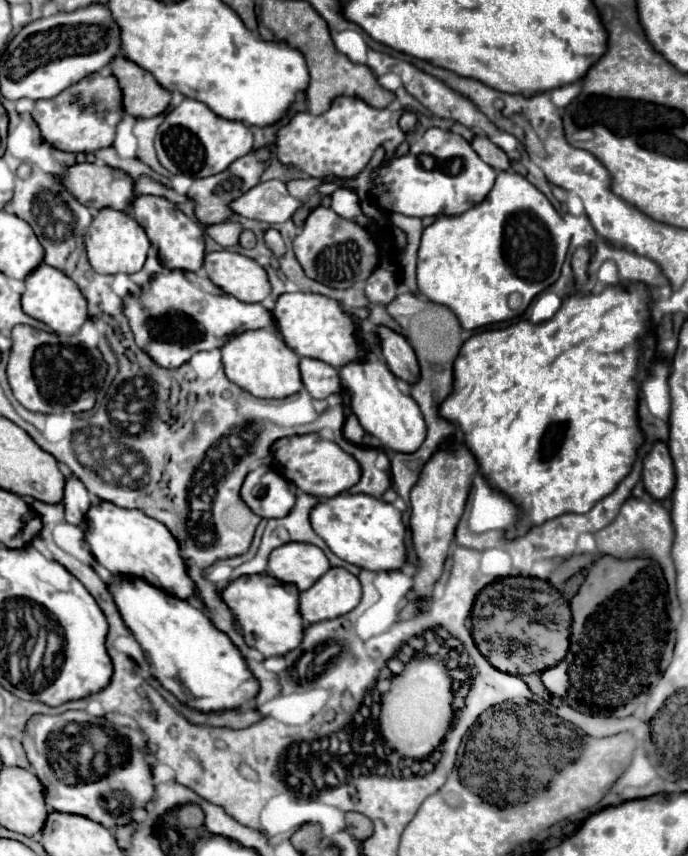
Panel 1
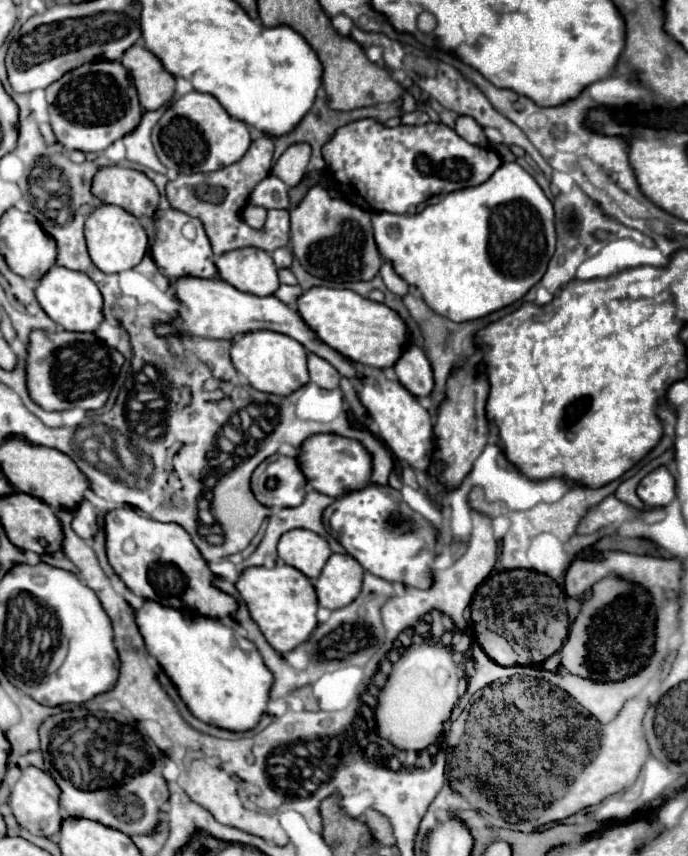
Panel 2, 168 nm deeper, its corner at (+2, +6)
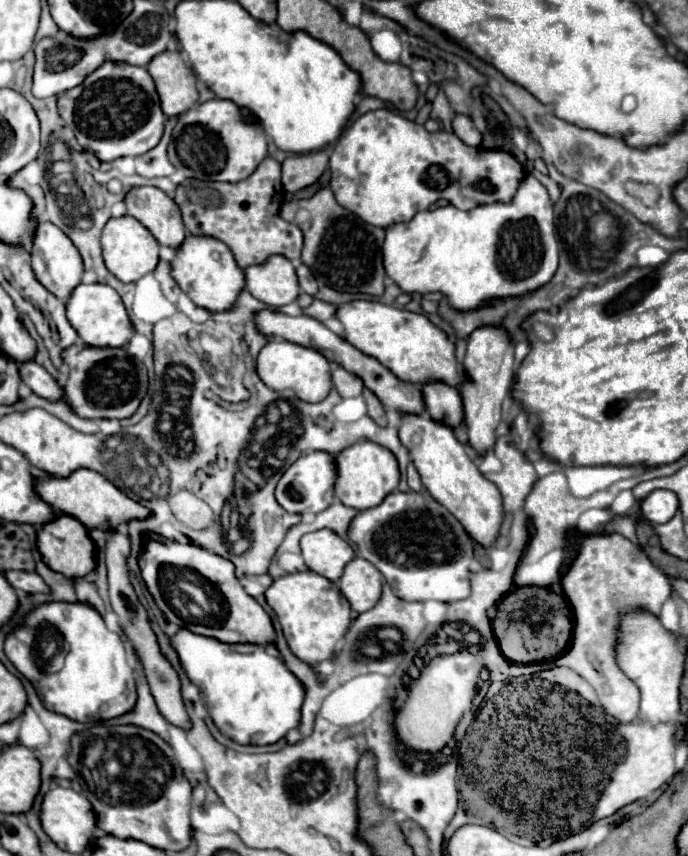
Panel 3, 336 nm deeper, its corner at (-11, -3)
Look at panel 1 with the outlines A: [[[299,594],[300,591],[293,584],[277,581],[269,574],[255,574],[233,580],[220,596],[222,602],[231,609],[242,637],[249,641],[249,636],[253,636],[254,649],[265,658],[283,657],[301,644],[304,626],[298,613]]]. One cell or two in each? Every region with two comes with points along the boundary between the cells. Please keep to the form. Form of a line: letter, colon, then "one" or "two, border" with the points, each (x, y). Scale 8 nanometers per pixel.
A: one

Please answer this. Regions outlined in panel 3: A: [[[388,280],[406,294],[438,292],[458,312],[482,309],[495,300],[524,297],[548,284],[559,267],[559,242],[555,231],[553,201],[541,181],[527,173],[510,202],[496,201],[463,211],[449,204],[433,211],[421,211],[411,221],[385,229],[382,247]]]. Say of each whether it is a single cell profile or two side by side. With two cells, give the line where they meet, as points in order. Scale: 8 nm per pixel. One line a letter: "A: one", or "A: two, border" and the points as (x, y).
A: one

